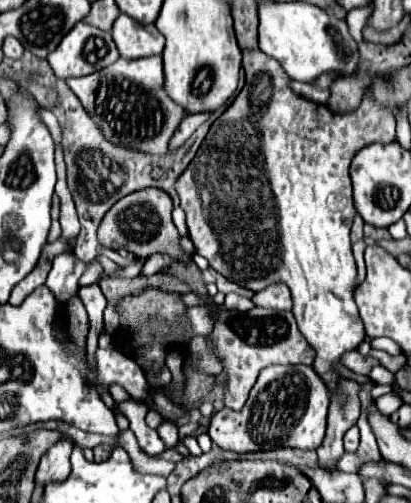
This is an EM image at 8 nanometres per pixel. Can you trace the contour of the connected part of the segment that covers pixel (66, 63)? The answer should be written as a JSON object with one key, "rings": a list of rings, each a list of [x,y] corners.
{"rings":[[[78,21],[72,27],[72,31],[60,41],[58,49],[54,49],[54,53],[50,53],[48,63],[60,79],[68,79],[68,77],[82,77],[82,75],[94,73],[98,69],[104,69],[110,63],[114,63],[118,57],[120,57],[120,53],[118,53],[116,45],[112,41],[112,35],[108,31],[102,31],[102,29],[92,27],[84,21]]]}

